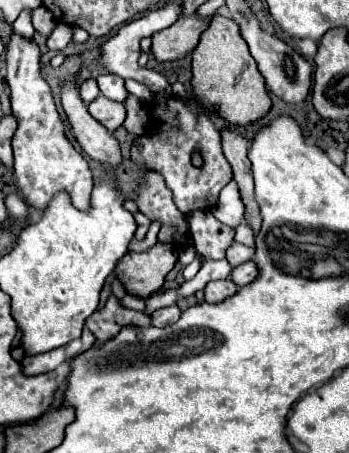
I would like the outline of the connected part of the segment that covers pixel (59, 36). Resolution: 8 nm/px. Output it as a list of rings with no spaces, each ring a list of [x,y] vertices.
[[[57,23],[55,31],[47,39],[47,47],[53,51],[63,51],[71,43],[71,39],[73,39],[73,29],[65,23]]]

